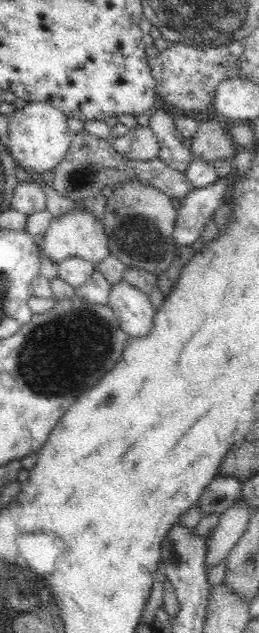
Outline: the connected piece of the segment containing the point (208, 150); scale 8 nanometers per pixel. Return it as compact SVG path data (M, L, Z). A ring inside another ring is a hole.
M210 117L199 123L196 135L191 137L191 152L196 157L212 162L213 160L232 157L235 148L228 128L218 120Z

